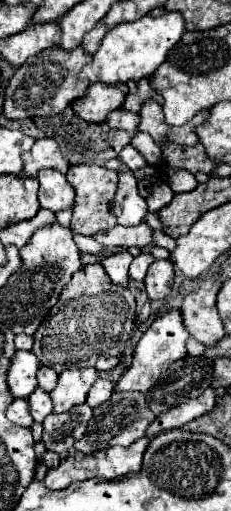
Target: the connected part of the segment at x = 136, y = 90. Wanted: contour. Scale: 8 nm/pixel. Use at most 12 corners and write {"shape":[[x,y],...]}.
{"shape":[[150,79],[128,81],[126,111],[138,113],[146,99],[162,97],[150,85]]}

